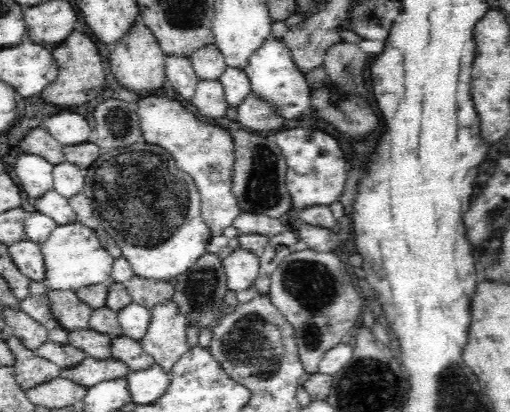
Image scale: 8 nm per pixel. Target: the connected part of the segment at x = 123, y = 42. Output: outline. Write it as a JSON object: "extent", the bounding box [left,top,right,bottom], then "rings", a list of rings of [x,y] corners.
{"extent":[109,19,165,91],"rings":[[[139,19],[129,27],[129,31],[115,43],[109,62],[111,73],[119,81],[119,85],[127,91],[157,91],[165,82],[165,57],[157,38]]]}

